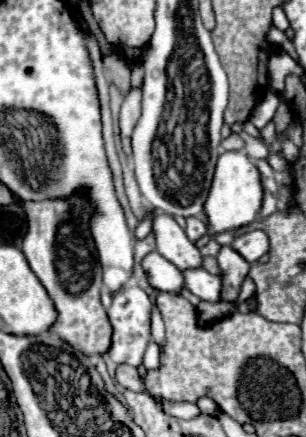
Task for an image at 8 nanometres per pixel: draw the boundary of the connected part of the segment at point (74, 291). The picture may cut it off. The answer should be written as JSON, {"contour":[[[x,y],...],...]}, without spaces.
{"contour":[[[84,196],[20,204],[28,216],[28,232],[22,242],[22,252],[58,312],[58,318],[50,326],[50,332],[58,334],[72,348],[84,352],[86,356],[106,354],[112,346],[114,330],[100,302],[102,268],[92,236],[88,232],[92,204]]]}

